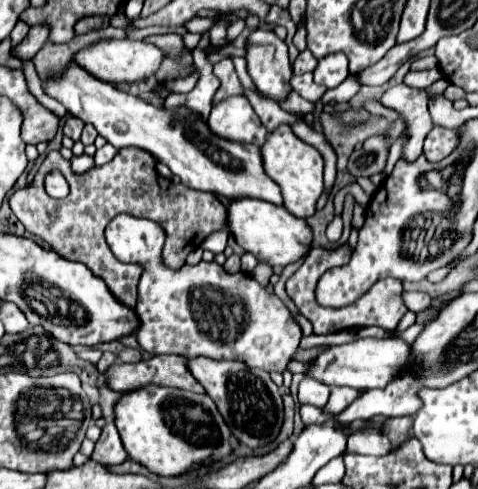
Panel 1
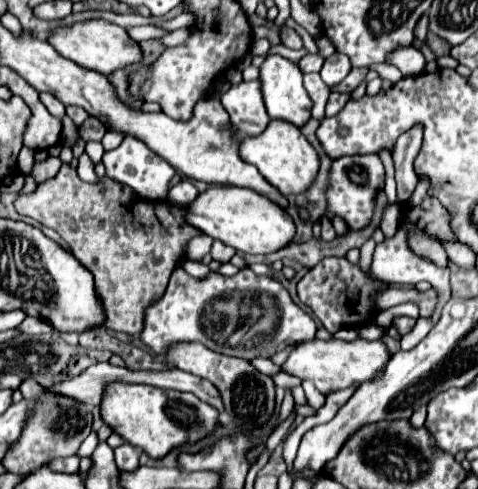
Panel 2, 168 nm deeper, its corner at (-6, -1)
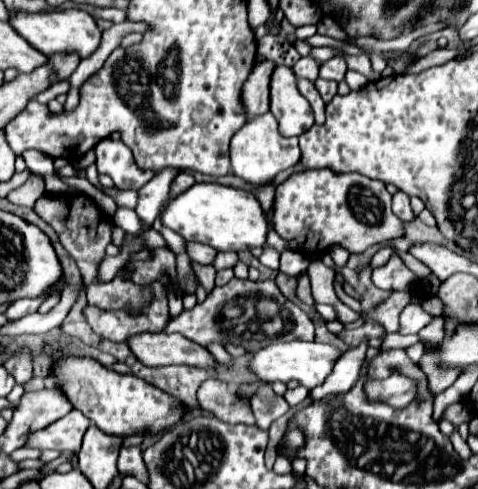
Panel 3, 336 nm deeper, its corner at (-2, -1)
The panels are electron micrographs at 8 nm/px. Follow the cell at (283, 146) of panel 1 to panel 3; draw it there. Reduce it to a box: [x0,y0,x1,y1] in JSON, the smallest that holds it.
[230,112,300,184]

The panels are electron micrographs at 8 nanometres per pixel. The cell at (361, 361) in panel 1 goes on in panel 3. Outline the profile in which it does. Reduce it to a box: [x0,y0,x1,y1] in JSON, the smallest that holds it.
[248,342,340,390]

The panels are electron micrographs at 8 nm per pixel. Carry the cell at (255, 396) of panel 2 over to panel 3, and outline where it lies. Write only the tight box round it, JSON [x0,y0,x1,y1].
[126,332,216,368]

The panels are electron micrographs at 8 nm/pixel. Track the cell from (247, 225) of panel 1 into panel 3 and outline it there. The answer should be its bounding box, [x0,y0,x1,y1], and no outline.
[160,182,268,252]

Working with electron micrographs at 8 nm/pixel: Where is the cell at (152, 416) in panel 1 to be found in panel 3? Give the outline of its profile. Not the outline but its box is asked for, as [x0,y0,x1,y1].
[50,356,184,436]

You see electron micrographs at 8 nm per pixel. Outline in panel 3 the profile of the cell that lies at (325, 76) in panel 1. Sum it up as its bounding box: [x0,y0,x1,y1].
[320,58,348,82]

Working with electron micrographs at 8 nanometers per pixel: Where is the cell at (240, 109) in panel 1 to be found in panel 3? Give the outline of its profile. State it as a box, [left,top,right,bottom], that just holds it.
[242,60,276,118]

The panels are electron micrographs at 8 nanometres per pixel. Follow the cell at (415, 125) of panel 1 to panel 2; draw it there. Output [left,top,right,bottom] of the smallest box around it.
[394,124,422,204]

